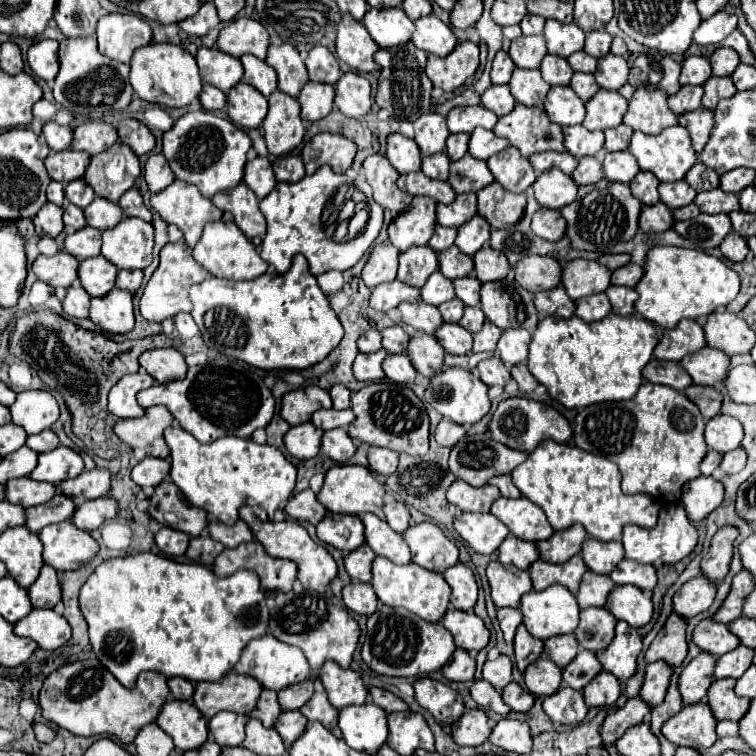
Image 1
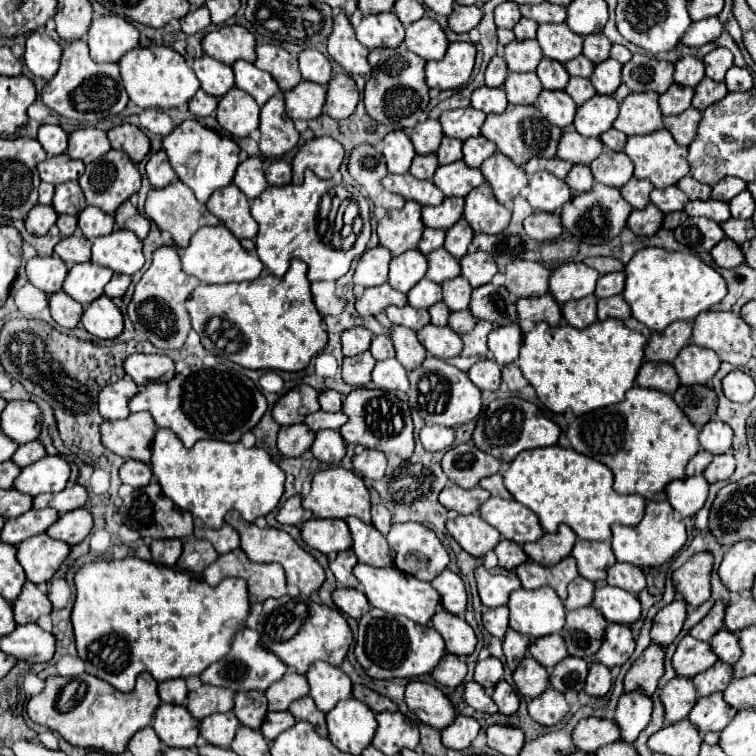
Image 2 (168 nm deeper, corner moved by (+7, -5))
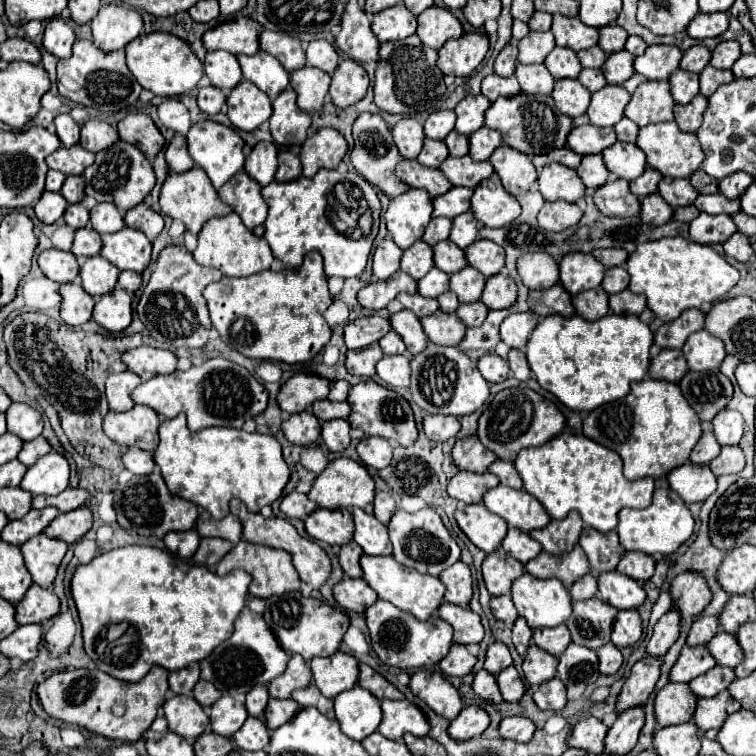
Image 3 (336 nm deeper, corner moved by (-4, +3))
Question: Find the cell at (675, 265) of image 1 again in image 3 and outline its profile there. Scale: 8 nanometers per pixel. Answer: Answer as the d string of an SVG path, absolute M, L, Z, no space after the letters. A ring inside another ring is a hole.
M682 237L646 241L628 257L626 269L630 273L628 289L632 293L646 295L648 307L664 323L674 321L686 309L700 309L704 303L714 303L738 283L736 267L732 267L724 257L720 257L708 245Z

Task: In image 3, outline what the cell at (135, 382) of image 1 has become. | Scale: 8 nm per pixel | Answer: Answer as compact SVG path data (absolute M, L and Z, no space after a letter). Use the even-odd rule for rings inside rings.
M124 371L124 373L116 373L110 375L106 381L106 399L112 411L128 411L134 407L132 401L132 391L142 383L140 377L136 377L136 373L132 371Z

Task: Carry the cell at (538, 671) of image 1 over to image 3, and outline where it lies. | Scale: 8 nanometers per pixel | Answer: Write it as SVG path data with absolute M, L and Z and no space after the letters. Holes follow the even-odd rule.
M534 643L530 645L526 657L524 657L524 677L532 687L540 687L544 681L550 681L556 677L556 657L550 653L544 653Z

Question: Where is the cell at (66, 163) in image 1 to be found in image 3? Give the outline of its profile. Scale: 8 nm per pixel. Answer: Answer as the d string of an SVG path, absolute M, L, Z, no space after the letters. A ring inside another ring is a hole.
M74 145L68 149L60 147L58 151L46 157L46 163L50 169L56 169L64 175L82 175L82 171L94 163L94 155L82 145Z

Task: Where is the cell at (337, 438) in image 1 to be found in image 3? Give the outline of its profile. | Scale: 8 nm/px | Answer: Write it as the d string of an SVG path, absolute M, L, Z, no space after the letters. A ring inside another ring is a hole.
M346 419L326 421L322 425L322 441L330 451L342 453L350 445L350 423Z

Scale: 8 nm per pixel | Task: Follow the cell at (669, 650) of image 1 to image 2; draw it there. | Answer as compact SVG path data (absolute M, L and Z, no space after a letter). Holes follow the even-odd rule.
M649 645L643 655L629 667L625 679L623 679L623 689L625 693L631 691L641 691L645 697L651 697L657 689L657 681L663 675L663 647L659 645Z

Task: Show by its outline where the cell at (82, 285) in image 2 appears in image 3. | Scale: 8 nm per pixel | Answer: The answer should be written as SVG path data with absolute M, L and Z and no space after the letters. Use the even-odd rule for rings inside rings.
M100 255L90 257L80 269L82 287L92 297L102 297L114 289L118 273L120 271L110 261L104 261L104 257L100 257Z

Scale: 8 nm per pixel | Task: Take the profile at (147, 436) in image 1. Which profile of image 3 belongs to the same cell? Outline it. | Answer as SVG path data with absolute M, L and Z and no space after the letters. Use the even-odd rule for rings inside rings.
M134 405L134 409L126 413L110 411L104 417L104 433L112 441L126 447L138 445L140 449L150 453L156 451L158 429L160 429L160 415L146 405Z

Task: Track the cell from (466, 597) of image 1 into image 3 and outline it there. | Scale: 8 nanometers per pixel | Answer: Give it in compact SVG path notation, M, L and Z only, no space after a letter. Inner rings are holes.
M456 561L454 565L450 565L448 569L444 569L440 573L440 579L446 585L444 599L448 603L468 607L468 603L472 599L472 573L470 573L470 567L462 561Z

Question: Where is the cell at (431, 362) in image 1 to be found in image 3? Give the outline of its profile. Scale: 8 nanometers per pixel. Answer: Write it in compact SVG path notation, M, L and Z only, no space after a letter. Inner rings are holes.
M398 311L394 313L394 321L390 317L390 323L392 323L392 329L404 339L406 343L406 349L410 355L416 355L416 353L422 353L426 347L428 347L428 337L426 333L422 331L422 325L420 325L420 319L412 313L412 311Z

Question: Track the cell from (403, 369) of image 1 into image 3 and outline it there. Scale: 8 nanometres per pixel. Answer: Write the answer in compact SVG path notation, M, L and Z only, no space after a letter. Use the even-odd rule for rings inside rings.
M384 355L376 365L378 377L388 387L408 387L410 385L410 355Z

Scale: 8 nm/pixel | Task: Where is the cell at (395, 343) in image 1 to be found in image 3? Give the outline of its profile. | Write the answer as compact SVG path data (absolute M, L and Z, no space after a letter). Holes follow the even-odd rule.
M390 329L382 339L380 339L380 347L386 355L396 355L396 353L406 353L406 345L402 341L402 337Z

